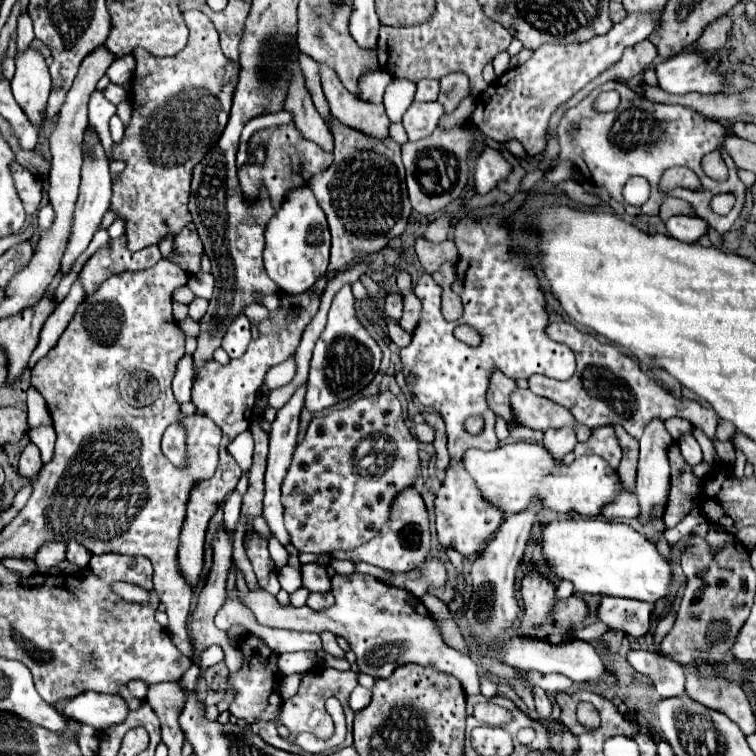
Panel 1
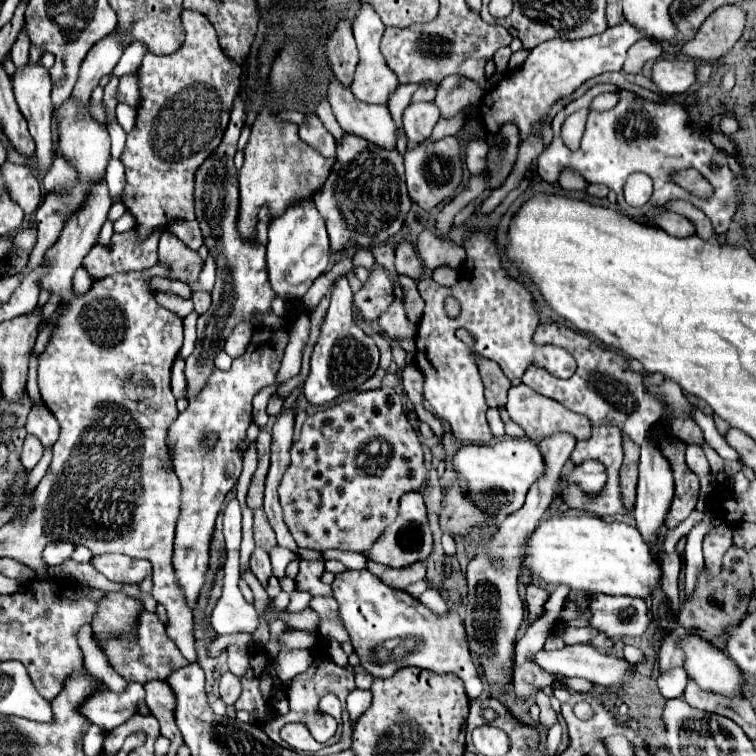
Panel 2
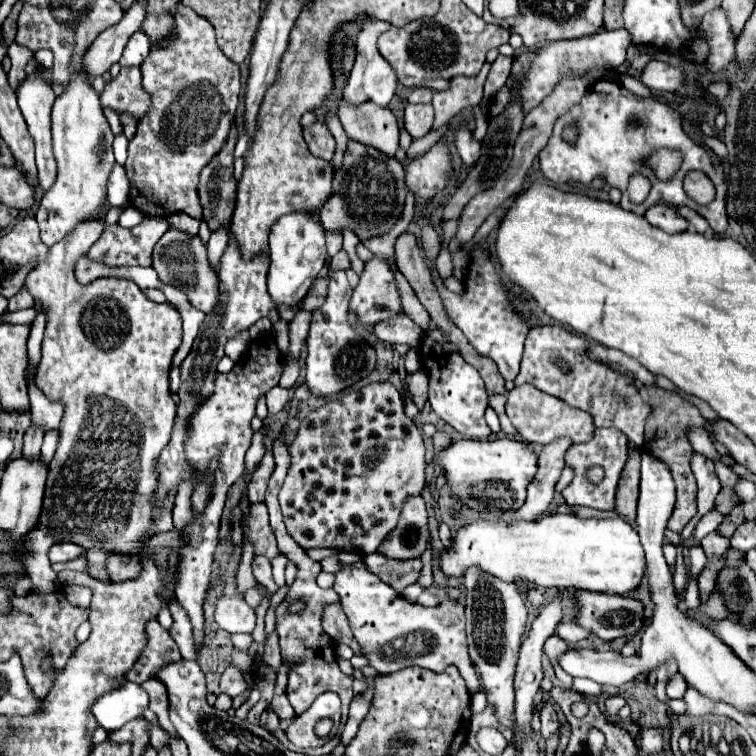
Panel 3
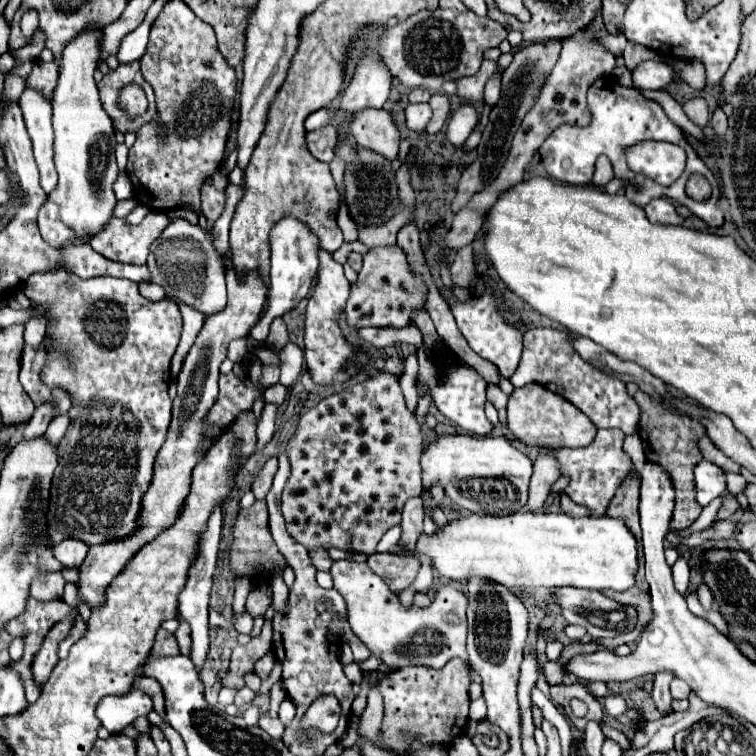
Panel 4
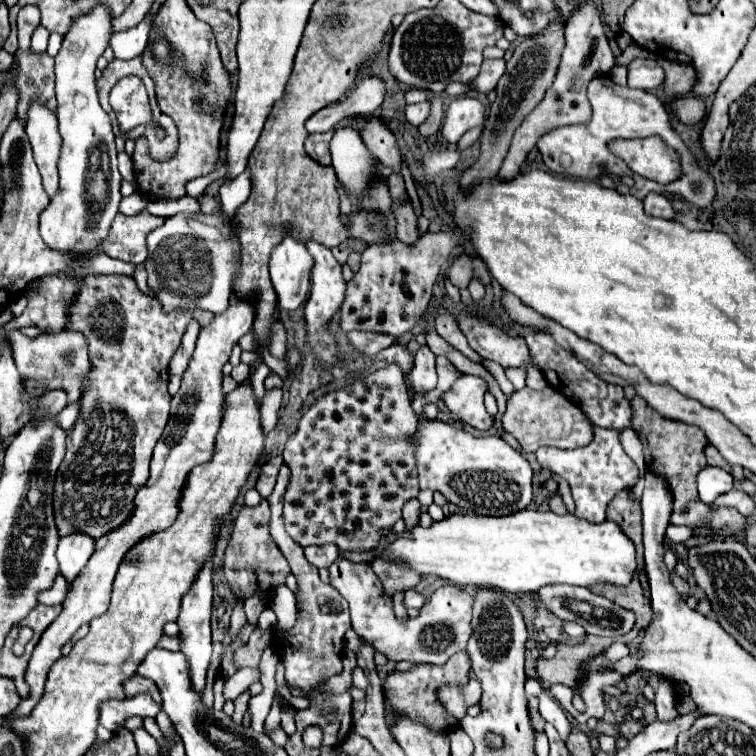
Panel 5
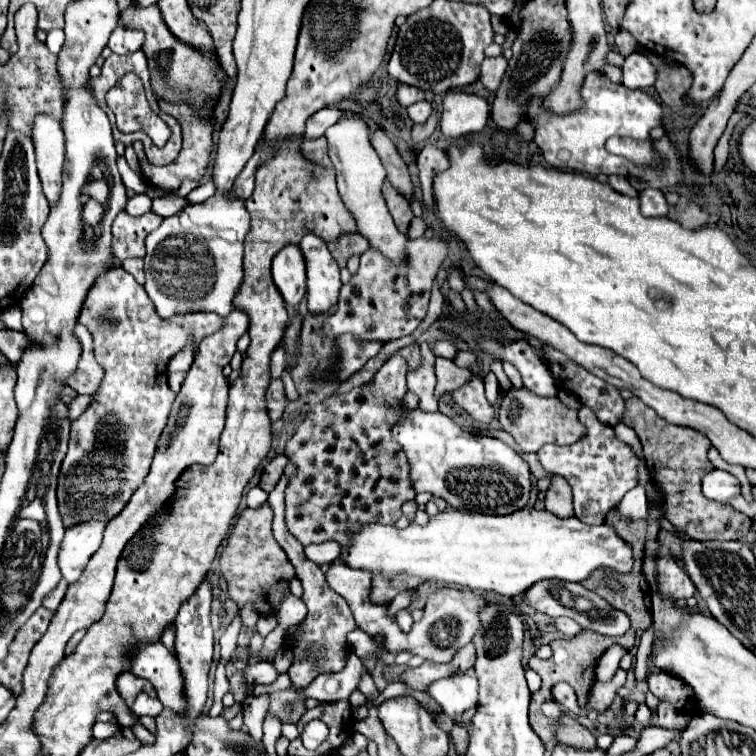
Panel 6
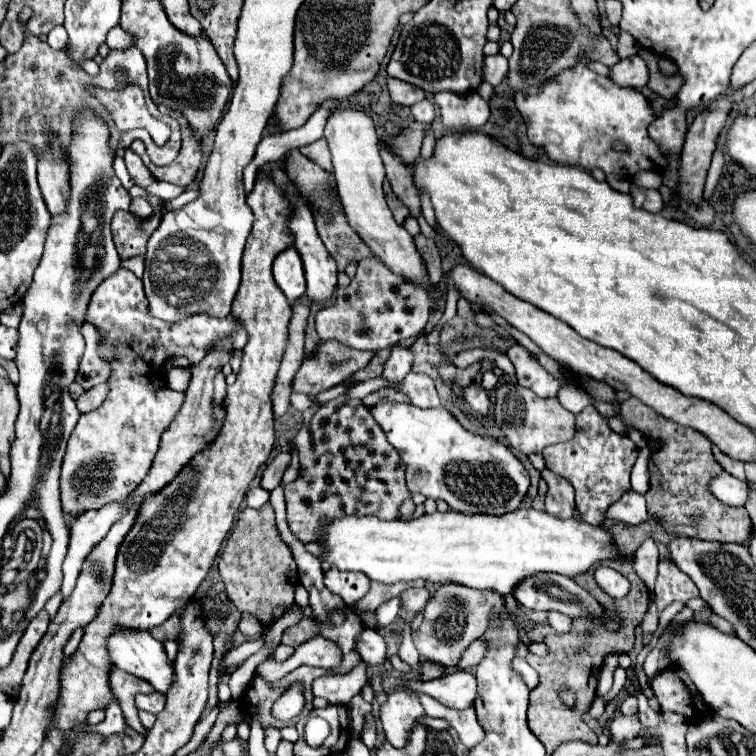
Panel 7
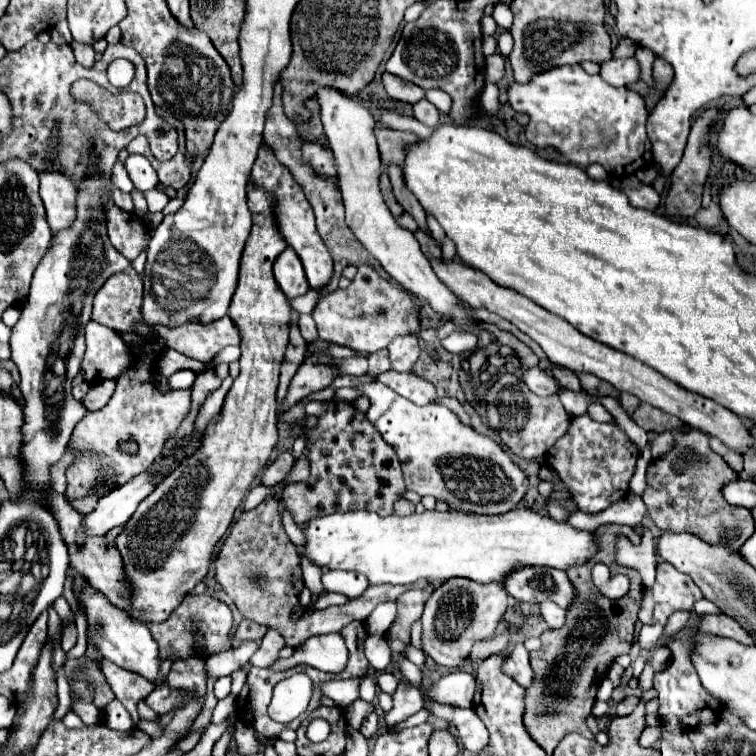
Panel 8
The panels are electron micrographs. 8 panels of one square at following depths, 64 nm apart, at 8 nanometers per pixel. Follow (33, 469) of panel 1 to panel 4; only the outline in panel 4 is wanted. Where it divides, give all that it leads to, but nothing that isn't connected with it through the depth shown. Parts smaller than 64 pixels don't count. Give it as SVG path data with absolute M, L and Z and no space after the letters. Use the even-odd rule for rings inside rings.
M42 404L40 408L36 408L32 420L24 428L24 440L40 438L46 432L46 428L50 424L50 416L46 416L46 414L50 414L50 412L52 412L52 408L48 404Z

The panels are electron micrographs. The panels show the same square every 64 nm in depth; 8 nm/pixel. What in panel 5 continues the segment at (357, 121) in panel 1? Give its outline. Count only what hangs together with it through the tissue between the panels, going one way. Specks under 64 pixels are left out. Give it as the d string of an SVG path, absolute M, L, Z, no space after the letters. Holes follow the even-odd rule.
M370 116L364 122L364 128L360 128L360 136L366 144L366 148L388 168L392 168L394 172L400 170L400 150L396 144L394 134L390 132L390 128L386 126L386 122L380 116Z

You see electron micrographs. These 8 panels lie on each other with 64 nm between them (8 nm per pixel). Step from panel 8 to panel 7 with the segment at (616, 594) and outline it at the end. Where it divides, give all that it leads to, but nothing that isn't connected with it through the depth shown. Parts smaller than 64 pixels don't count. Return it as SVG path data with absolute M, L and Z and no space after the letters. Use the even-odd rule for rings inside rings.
M603 565L596 569L596 582L612 598L622 598L630 590L630 582L622 574L618 574L618 572L614 572L613 569Z

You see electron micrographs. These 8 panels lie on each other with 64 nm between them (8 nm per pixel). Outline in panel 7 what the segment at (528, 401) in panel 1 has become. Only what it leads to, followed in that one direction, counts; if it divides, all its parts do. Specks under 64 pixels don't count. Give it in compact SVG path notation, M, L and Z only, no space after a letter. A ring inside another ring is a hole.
M502 384L496 388L494 418L496 426L506 434L510 446L522 454L542 452L544 446L570 440L576 432L574 414L562 408L558 398L538 398L528 388L516 384ZM522 402L524 402L524 418L522 418Z

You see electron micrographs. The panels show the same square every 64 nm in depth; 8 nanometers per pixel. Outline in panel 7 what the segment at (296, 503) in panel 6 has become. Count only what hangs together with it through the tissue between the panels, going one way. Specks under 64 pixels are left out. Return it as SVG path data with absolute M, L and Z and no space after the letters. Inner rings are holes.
M396 346L392 348L392 354L384 364L382 378L390 384L400 384L404 376L410 372L410 368L412 368L412 352L408 348ZM338 396L336 400L320 404L308 424L304 424L294 436L292 450L298 452L302 470L294 482L286 484L286 514L292 534L298 536L302 544L316 542L316 528L322 528L324 524L330 524L344 514L396 520L400 516L400 504L412 496L406 488L406 468L400 460L400 454L396 452L396 448L392 448L392 444L388 444L384 430L380 428L380 424L376 424L370 408L362 400Z

